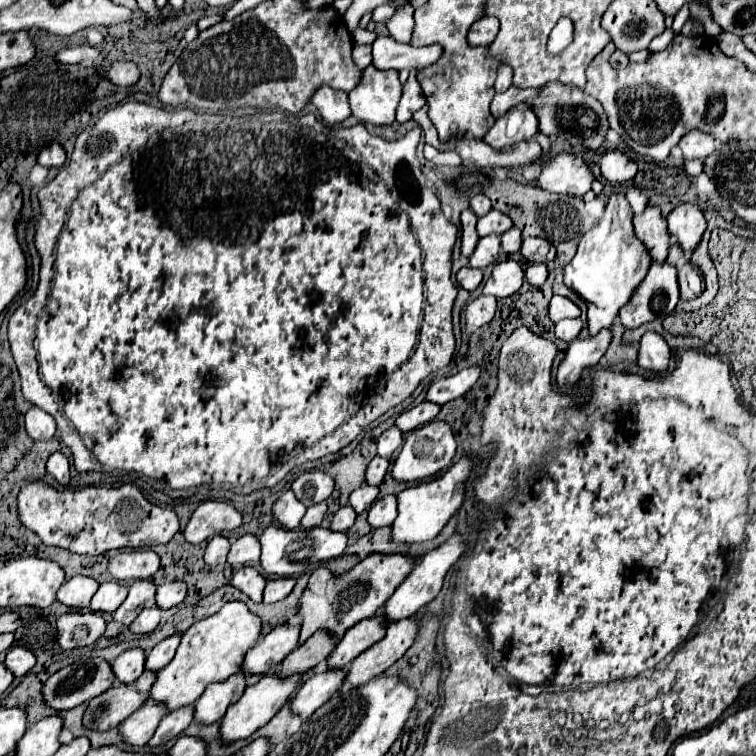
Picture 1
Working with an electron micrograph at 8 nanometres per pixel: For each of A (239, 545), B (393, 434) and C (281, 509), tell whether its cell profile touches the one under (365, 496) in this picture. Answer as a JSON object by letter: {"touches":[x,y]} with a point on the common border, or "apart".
{"A":"apart","B":"apart","C":"apart"}

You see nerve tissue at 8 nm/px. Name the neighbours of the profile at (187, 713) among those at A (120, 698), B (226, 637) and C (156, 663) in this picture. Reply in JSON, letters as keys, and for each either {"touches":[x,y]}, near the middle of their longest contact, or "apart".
{"A":"apart","B":{"touches":[181,707]},"C":"apart"}

